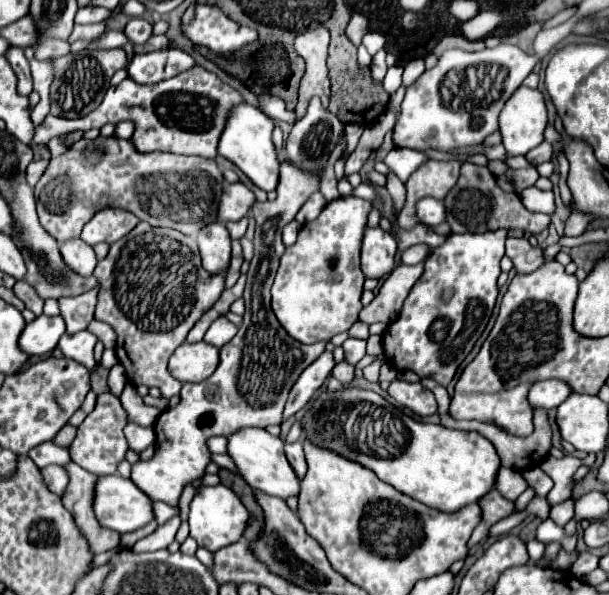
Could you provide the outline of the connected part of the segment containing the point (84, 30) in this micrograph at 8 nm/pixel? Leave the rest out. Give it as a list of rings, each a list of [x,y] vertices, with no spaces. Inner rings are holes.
[[[102,21],[102,23],[96,23],[96,25],[76,25],[68,41],[72,43],[76,39],[92,39],[96,35],[102,35],[106,31],[106,23],[108,21]]]

